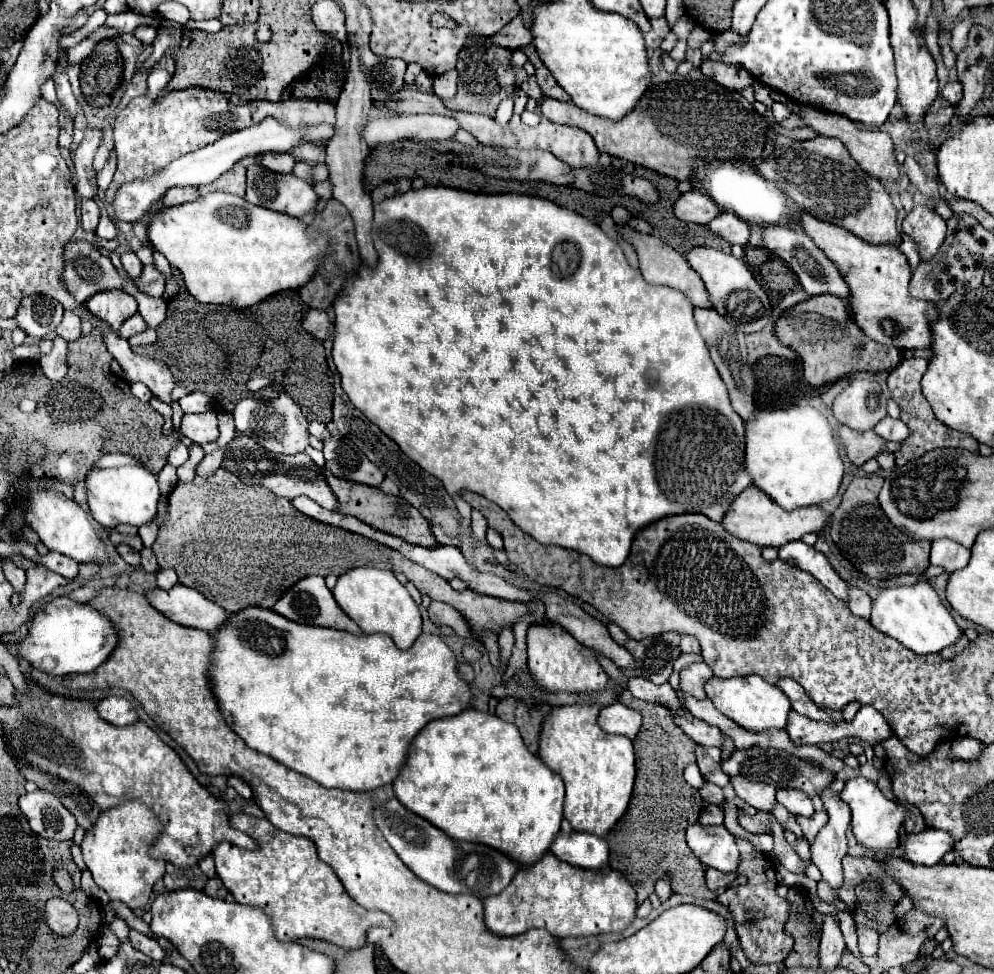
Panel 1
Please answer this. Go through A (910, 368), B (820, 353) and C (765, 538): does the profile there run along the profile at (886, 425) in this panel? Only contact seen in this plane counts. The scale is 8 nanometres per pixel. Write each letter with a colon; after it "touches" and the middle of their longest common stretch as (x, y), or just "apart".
A: touches (908, 429)
B: apart
C: apart

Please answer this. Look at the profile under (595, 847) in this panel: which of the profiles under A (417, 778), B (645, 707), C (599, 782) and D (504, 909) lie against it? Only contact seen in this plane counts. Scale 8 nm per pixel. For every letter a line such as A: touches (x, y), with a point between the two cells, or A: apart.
A: touches (553, 839)
B: touches (608, 849)
C: touches (588, 832)
D: touches (574, 864)

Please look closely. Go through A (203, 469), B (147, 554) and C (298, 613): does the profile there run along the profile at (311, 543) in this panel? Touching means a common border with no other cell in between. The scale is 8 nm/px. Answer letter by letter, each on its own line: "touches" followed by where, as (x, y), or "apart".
A: touches (210, 476)
B: touches (155, 556)
C: touches (297, 582)

